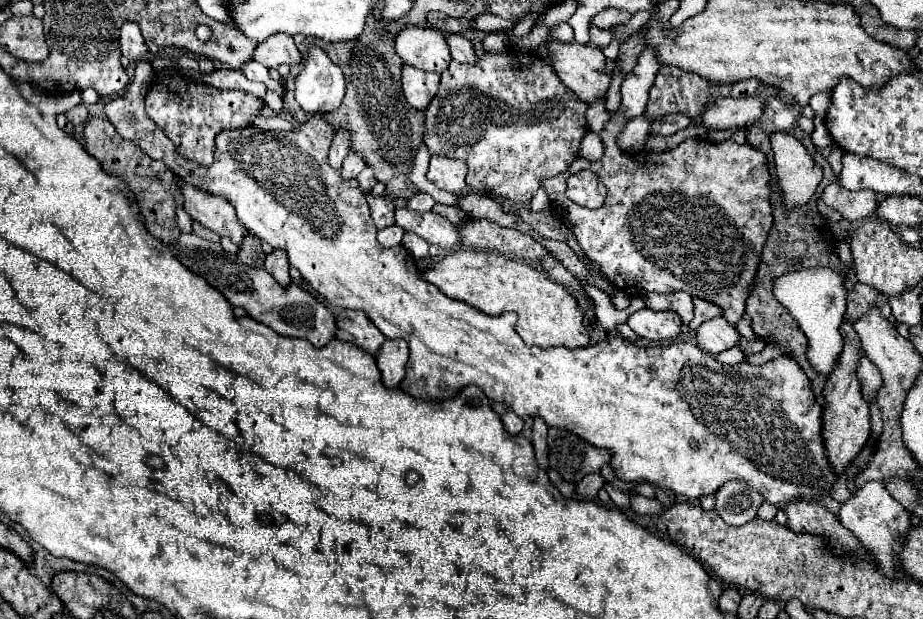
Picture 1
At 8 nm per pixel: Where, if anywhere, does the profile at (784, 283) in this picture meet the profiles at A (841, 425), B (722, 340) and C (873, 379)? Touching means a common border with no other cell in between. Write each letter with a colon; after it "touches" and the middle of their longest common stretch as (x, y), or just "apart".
A: touches (841, 349)
B: apart
C: apart

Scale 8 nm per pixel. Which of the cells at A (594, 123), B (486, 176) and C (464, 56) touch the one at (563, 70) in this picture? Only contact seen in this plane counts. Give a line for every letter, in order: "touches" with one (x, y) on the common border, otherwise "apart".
A: touches (596, 100)
B: touches (567, 86)
C: apart

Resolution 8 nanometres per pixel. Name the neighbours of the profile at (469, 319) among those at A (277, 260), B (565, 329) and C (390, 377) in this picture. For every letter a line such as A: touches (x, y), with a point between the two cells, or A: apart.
A: touches (286, 253)
B: touches (497, 315)
C: touches (408, 355)

